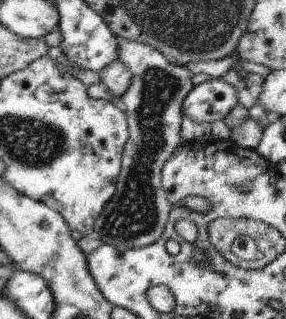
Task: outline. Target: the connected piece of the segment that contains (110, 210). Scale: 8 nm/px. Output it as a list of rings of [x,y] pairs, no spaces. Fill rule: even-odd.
[[[120,38],[117,60],[132,75],[129,87],[120,97],[128,136],[123,144],[113,195],[93,222],[92,233],[103,244],[124,250],[149,245],[162,233],[170,203],[160,186],[160,171],[181,142],[179,128],[183,115],[180,107],[194,85],[189,80],[193,73],[185,66],[170,64],[160,51],[149,44]]]

